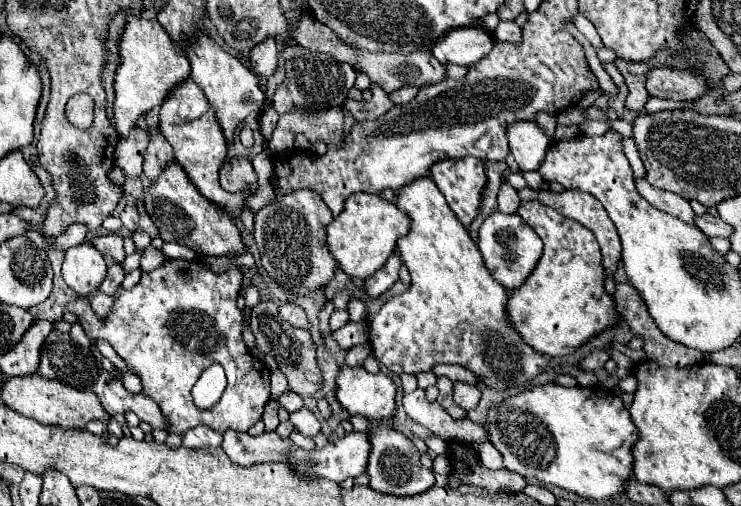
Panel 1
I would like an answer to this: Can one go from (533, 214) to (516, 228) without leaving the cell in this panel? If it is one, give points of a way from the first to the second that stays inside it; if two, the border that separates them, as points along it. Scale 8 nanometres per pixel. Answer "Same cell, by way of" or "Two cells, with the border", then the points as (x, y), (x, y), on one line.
Two cells, with the border (509, 291), (516, 291), (524, 284), (536, 269), (543, 254), (542, 239), (517, 213)

